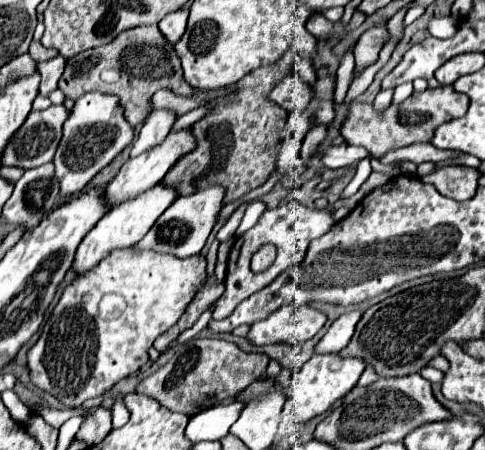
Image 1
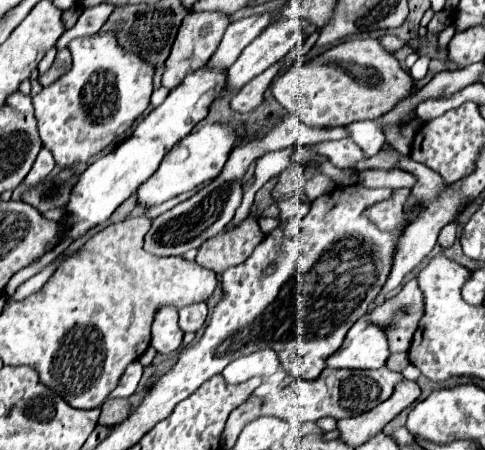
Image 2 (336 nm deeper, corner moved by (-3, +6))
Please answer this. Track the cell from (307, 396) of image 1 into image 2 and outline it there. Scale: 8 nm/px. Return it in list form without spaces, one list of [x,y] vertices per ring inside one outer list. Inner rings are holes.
[[[362,316],[346,334],[342,346],[328,356],[326,368],[380,368],[388,360],[388,340],[380,326]]]

